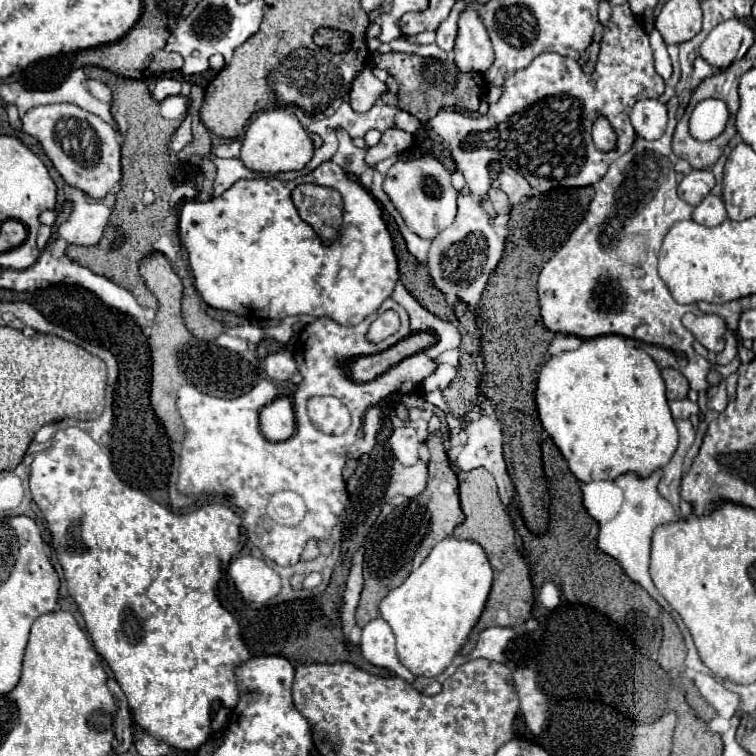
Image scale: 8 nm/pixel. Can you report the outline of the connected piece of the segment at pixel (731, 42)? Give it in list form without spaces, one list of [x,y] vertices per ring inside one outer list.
[[[737,17],[727,19],[707,35],[701,45],[701,57],[719,69],[727,69],[739,57],[743,41],[747,51],[755,41],[753,29]]]

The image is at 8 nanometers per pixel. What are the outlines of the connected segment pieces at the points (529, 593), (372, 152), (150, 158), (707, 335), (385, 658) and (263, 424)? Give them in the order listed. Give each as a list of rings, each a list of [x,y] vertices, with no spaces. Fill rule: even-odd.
[[[479,467],[469,473],[459,471],[457,477],[459,477],[459,497],[461,497],[461,509],[465,513],[465,521],[459,527],[455,527],[453,537],[481,543],[481,547],[493,567],[493,587],[491,587],[485,611],[481,613],[477,625],[473,627],[473,631],[469,635],[469,643],[465,643],[461,649],[461,655],[469,655],[475,649],[477,637],[485,627],[491,627],[491,625],[511,625],[513,627],[521,621],[525,623],[531,617],[535,593],[533,593],[533,585],[529,581],[527,563],[517,553],[513,523],[511,523],[503,503],[499,501],[493,475],[489,471],[485,471],[483,467]]]
[[[387,129],[383,131],[381,141],[375,147],[369,147],[367,153],[367,163],[371,167],[375,167],[379,161],[391,157],[391,155],[399,155],[403,151],[407,151],[413,145],[413,137],[401,129]]]
[[[83,67],[85,73],[99,73],[101,81],[105,81],[113,91],[113,103],[111,103],[111,115],[119,125],[119,133],[123,137],[123,155],[121,155],[121,189],[117,193],[117,201],[113,207],[113,213],[109,217],[109,225],[103,231],[103,237],[93,247],[79,247],[69,245],[67,257],[75,263],[91,269],[97,275],[105,275],[109,281],[125,287],[135,295],[135,299],[149,309],[157,310],[157,299],[151,293],[141,275],[139,275],[139,263],[145,255],[153,251],[153,243],[161,235],[175,235],[177,223],[179,223],[178,210],[169,207],[169,195],[173,191],[173,171],[175,165],[171,163],[169,155],[169,139],[177,131],[181,119],[167,121],[161,115],[161,105],[149,95],[147,83],[141,79],[125,79],[119,75],[113,75],[111,71],[105,71],[101,67]],[[153,191],[155,201],[151,205],[143,203],[143,193]]]
[[[687,313],[683,317],[683,325],[695,335],[695,339],[713,353],[721,353],[725,347],[725,333],[727,325],[719,315],[693,315]]]
[[[373,619],[363,627],[363,637],[361,637],[361,655],[365,661],[369,661],[375,667],[389,669],[403,677],[405,681],[413,683],[413,673],[401,665],[397,651],[395,651],[395,637],[391,633],[391,627],[381,619]]]
[[[280,396],[260,413],[260,429],[269,441],[285,441],[295,431],[295,414],[290,396]]]

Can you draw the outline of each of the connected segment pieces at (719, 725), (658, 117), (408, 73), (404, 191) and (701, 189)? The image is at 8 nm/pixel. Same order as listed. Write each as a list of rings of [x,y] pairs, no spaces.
[[[719,713],[711,719],[711,721],[705,721],[707,723],[707,727],[709,727],[710,731],[713,733],[717,733],[719,737],[725,733],[725,731],[729,731],[731,729],[731,719],[727,719],[727,717],[721,717]]]
[[[657,99],[637,101],[631,111],[631,123],[639,137],[659,139],[667,127],[667,107]]]
[[[375,51],[375,53],[371,53],[369,65],[381,67],[399,83],[399,109],[405,109],[419,119],[429,119],[443,107],[459,107],[459,109],[467,109],[467,111],[477,111],[479,101],[481,101],[481,91],[485,89],[483,75],[477,73],[477,87],[475,87],[473,75],[461,73],[451,59],[439,61],[439,59],[431,59],[431,57],[393,53],[393,51],[381,55]]]
[[[425,155],[421,159],[397,161],[385,175],[383,191],[401,213],[405,225],[423,239],[435,239],[455,219],[457,191],[453,189],[449,175],[451,173],[431,155]]]
[[[693,169],[689,175],[685,175],[679,183],[679,195],[689,205],[699,205],[701,199],[713,189],[715,177],[711,169]]]

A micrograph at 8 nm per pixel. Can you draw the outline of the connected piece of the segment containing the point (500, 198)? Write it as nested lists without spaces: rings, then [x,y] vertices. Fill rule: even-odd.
[[[491,189],[491,191],[489,191],[489,199],[491,199],[493,209],[495,209],[497,213],[503,213],[503,211],[509,209],[509,201],[507,201],[507,195],[505,195],[503,191],[499,191],[499,189]]]

